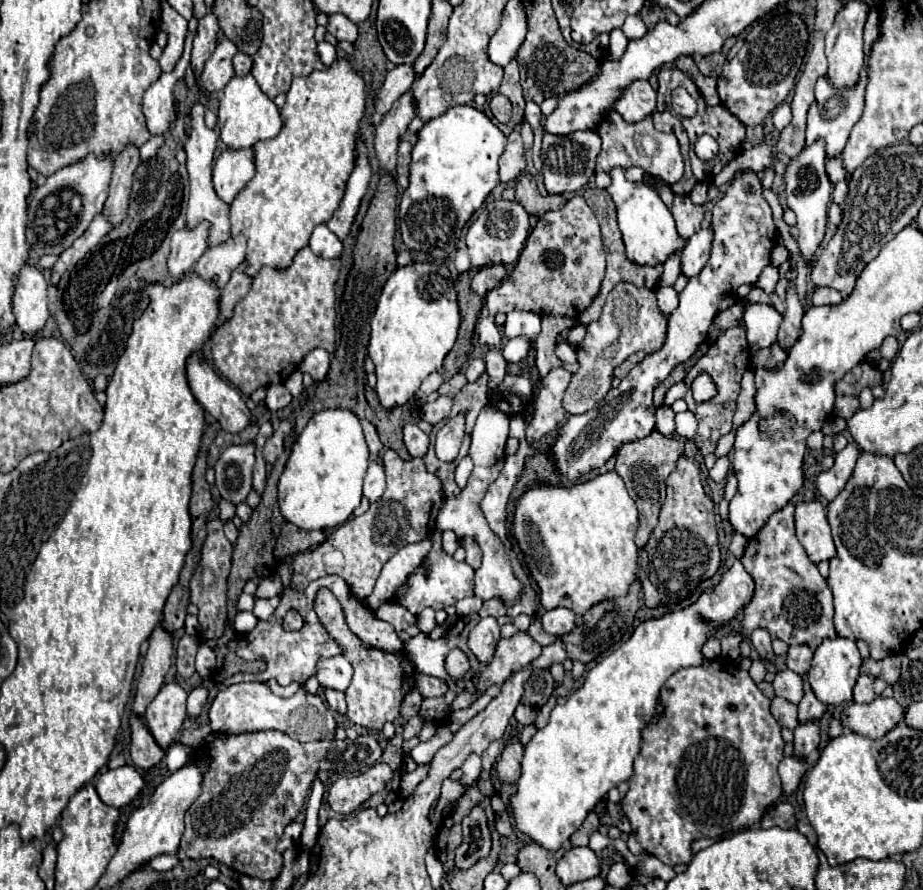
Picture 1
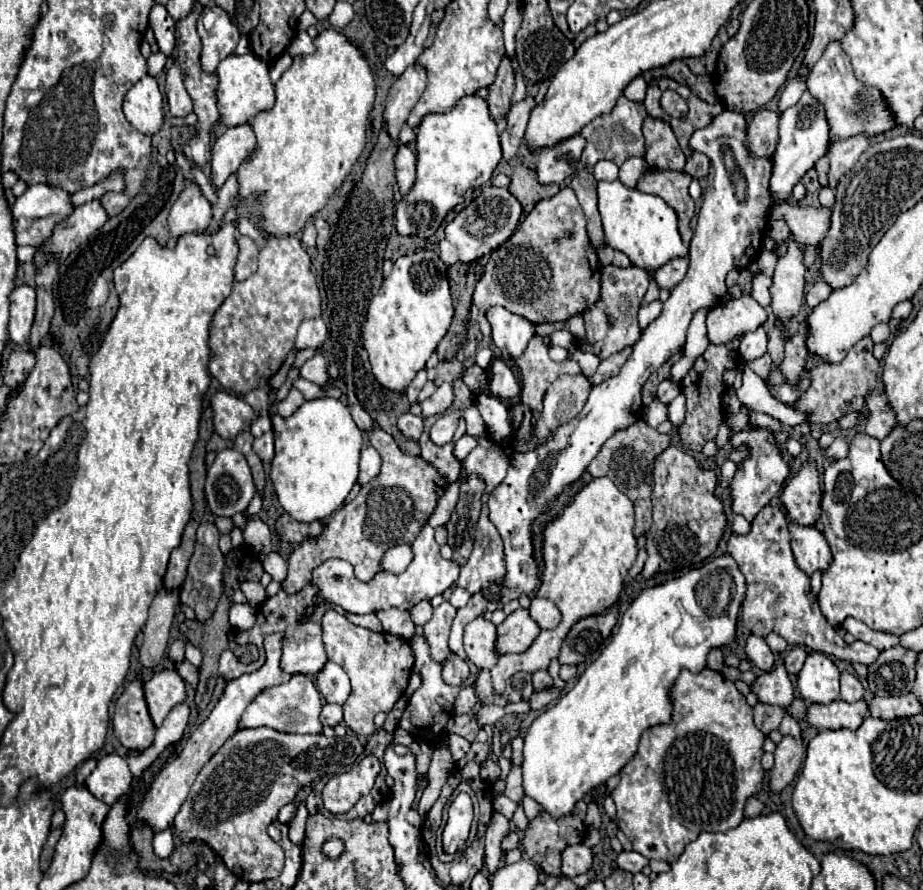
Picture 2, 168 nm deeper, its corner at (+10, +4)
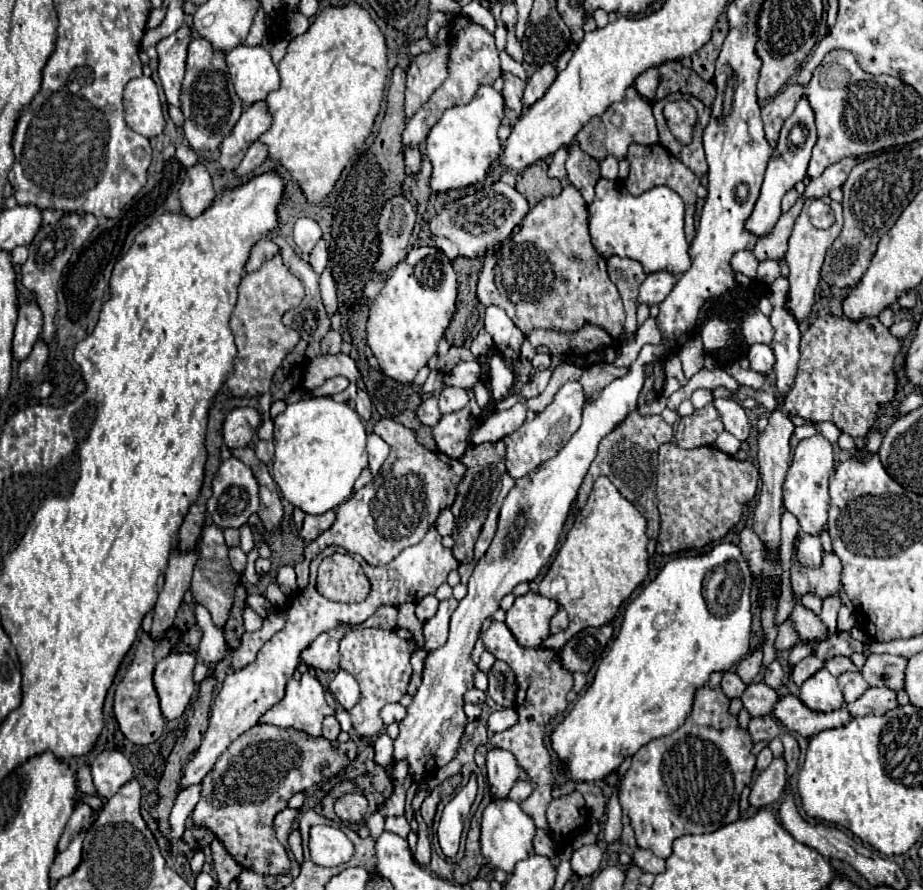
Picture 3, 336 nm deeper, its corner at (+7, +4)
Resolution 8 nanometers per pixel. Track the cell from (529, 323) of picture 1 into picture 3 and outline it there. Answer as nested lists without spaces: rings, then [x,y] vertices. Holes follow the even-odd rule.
[[[498,306],[486,308],[484,330],[492,336],[496,350],[504,356],[506,362],[514,362],[520,356],[520,346],[526,336],[514,326],[514,322],[506,316],[502,308]]]

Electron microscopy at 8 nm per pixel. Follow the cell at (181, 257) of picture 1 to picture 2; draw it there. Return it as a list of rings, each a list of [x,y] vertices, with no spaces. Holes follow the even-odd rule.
[[[187,184],[167,218],[169,234],[179,240],[185,234],[203,234],[211,226],[211,204],[195,184]]]

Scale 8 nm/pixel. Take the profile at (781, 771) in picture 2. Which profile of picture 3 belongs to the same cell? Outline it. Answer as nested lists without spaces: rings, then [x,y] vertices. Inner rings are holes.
[[[774,758],[772,764],[758,774],[750,790],[750,806],[762,808],[774,804],[782,798],[786,786],[786,762],[782,758]]]

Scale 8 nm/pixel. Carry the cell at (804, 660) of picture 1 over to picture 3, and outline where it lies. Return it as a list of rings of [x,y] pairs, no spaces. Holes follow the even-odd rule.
[[[810,654],[808,658],[804,658],[802,662],[798,662],[794,668],[792,668],[792,680],[796,682],[796,686],[802,686],[810,676],[814,676],[820,668],[824,666],[822,660],[818,660],[814,654]]]

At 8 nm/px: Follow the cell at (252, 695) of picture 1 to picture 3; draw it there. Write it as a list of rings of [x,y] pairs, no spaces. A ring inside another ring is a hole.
[[[304,670],[304,672],[298,672],[298,676],[294,676],[290,680],[290,684],[286,686],[284,698],[274,708],[270,708],[262,716],[260,722],[268,722],[274,726],[282,726],[282,728],[296,728],[310,736],[322,736],[322,720],[326,716],[334,716],[334,708],[326,704],[324,688],[318,682],[318,678],[310,670]]]

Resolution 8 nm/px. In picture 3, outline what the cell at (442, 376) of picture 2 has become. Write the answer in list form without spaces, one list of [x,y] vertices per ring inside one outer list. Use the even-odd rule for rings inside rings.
[[[452,346],[444,356],[438,358],[438,370],[442,374],[446,374],[446,372],[450,372],[462,360],[474,360],[472,352],[468,348],[464,348],[464,346]]]

